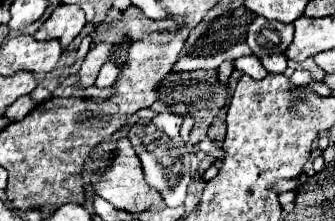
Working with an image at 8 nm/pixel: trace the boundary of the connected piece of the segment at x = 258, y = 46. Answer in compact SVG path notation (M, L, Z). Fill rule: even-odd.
M256 17L246 35L246 43L256 57L270 57L276 53L284 53L294 37L294 25L282 21L268 21L264 17Z

